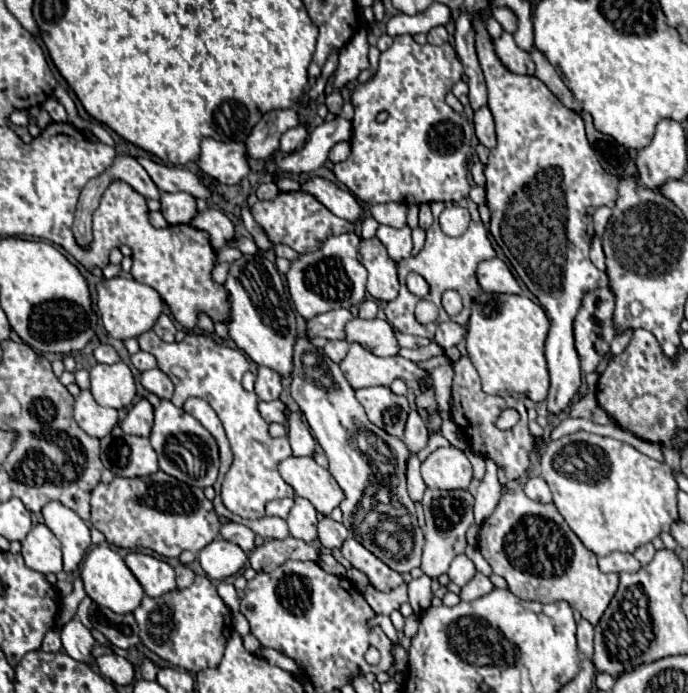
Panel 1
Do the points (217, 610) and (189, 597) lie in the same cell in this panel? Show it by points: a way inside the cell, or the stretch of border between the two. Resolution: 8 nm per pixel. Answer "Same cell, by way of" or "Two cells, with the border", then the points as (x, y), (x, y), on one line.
Same cell, by way of (214, 603), (203, 601)

